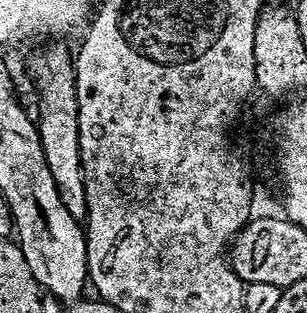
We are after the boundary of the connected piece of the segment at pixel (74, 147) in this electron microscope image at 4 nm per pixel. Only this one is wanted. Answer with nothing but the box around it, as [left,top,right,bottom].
[29,45,87,220]

